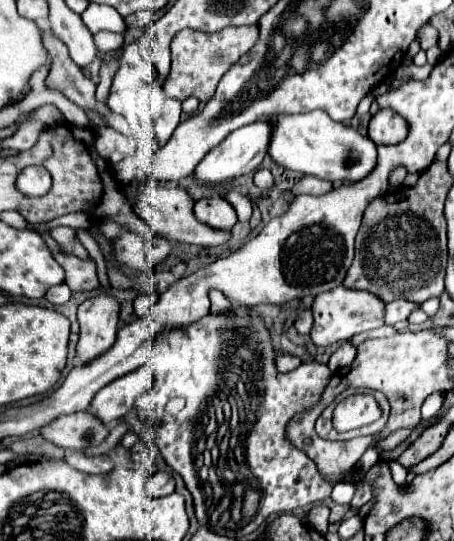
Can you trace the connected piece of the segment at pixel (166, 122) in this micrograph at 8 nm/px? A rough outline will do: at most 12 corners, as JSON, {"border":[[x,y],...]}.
{"border":[[167,98],[155,124],[159,146],[179,124],[181,102]]}

